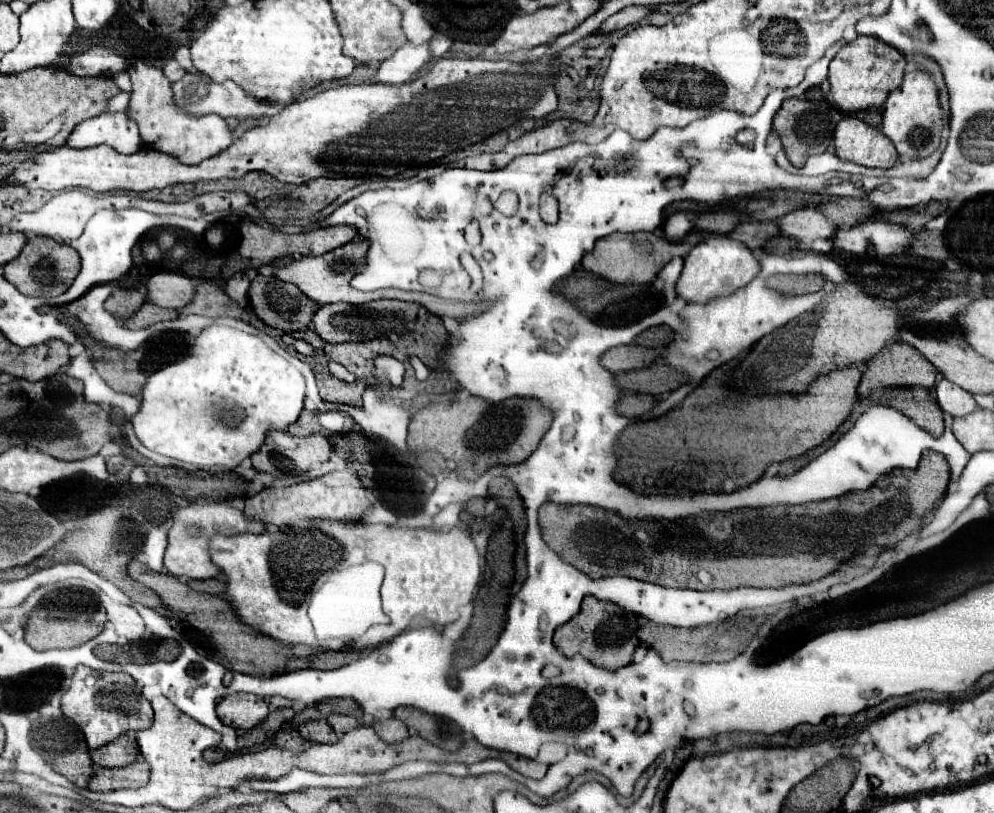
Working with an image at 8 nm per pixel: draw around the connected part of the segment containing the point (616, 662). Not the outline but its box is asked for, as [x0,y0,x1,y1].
[553,596,639,670]

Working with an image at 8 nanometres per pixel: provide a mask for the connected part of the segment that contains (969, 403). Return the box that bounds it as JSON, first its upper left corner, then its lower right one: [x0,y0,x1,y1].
[935,378,977,416]

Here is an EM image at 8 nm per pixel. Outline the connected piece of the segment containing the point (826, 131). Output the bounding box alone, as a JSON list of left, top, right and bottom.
[773,98,843,166]

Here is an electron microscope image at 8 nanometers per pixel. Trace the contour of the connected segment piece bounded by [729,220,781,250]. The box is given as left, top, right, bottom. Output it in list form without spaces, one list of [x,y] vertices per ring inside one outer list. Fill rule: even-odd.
[[[751,220],[751,222],[743,222],[739,224],[729,236],[747,244],[751,250],[755,248],[761,248],[769,238],[775,238],[781,230],[777,228],[777,222],[757,222],[757,220]]]

